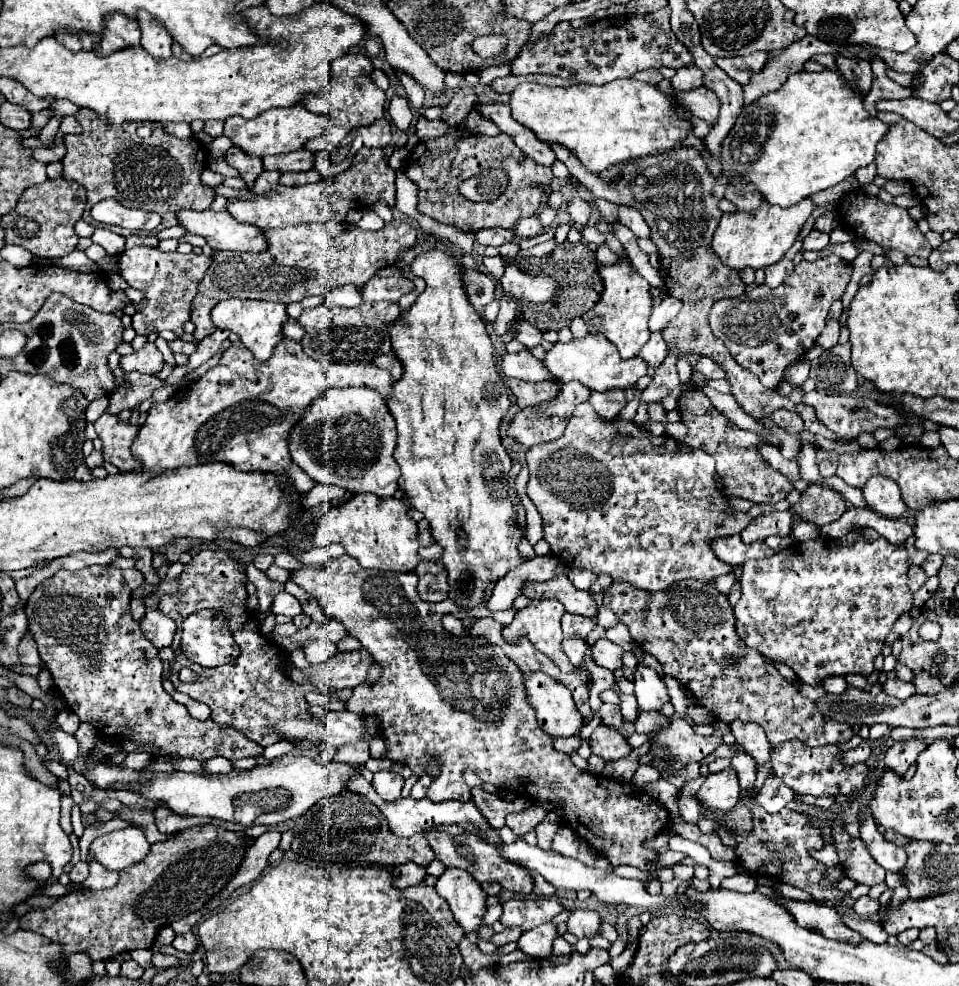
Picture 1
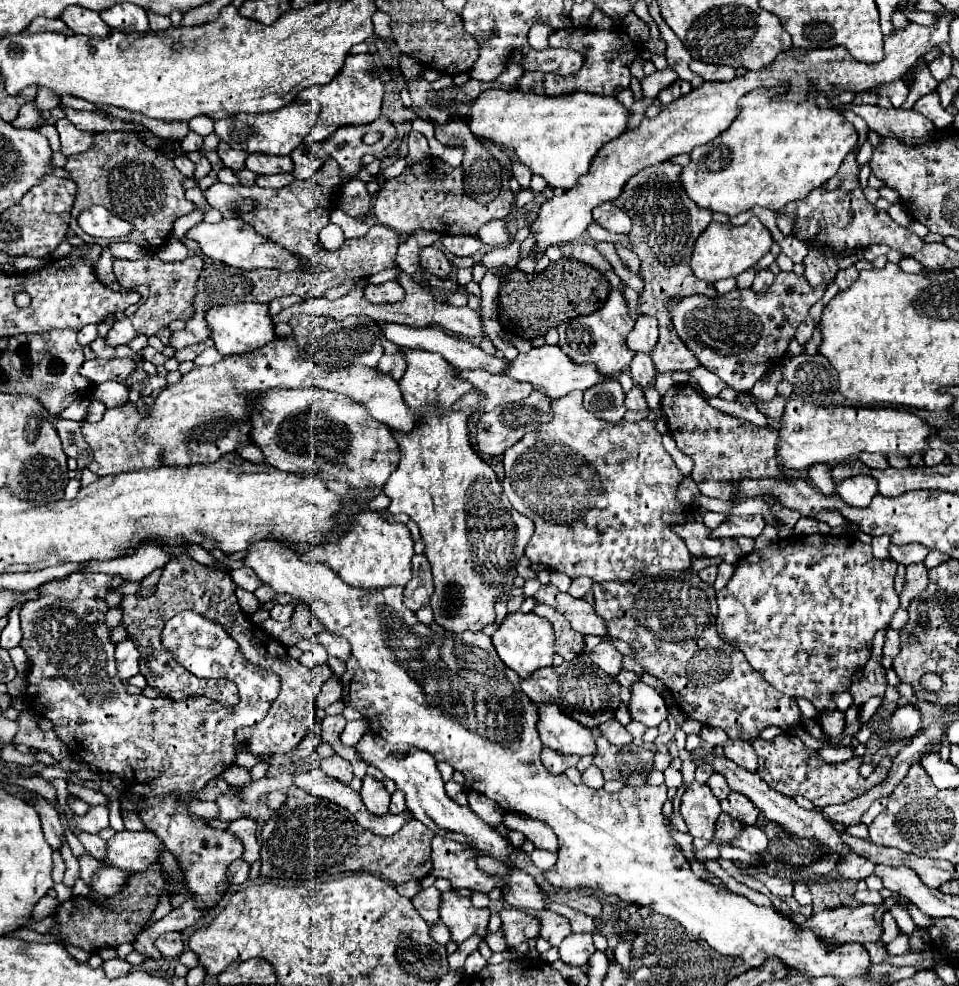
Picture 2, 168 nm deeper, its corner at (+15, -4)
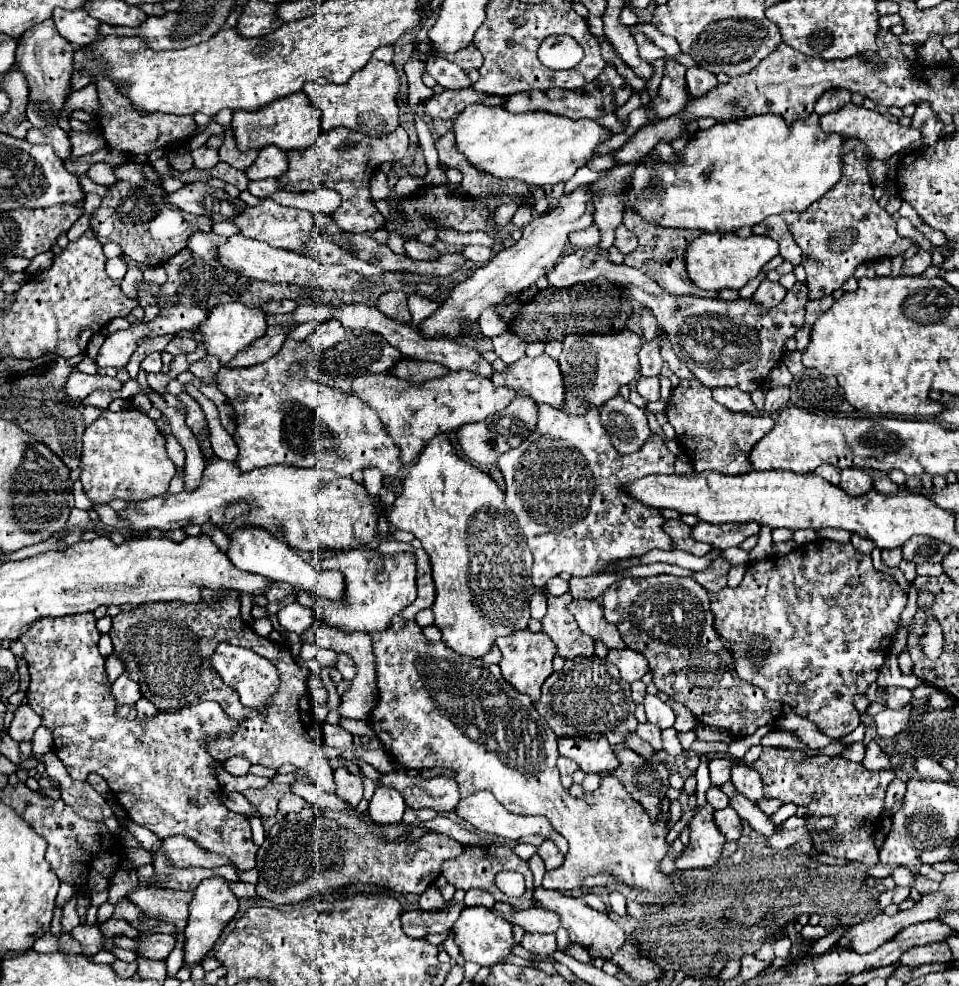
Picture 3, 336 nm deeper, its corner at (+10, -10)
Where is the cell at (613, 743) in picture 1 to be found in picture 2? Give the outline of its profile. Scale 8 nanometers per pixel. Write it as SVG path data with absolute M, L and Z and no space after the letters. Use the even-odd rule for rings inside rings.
M597 735L597 757L595 765L601 769L605 781L621 781L631 787L641 787L647 783L647 775L653 771L653 747L629 743L613 745L605 737Z

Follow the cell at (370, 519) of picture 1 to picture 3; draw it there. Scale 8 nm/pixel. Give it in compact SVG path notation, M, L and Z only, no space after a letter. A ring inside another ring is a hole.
M352 549L324 559L320 569L336 569L346 581L346 597L342 603L330 603L328 607L328 601L314 599L316 607L322 609L320 617L334 627L364 633L382 631L394 615L416 599L416 559L410 553L382 555L376 549Z

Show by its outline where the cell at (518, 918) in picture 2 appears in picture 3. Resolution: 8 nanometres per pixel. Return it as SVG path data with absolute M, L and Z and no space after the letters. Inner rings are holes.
M524 933L520 945L526 951L530 951L532 955L546 957L550 951L556 949L556 935L532 935L532 933Z

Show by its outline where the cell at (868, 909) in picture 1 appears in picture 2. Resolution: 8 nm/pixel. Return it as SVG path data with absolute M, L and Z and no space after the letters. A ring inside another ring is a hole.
M857 891L855 893L855 901L857 903L867 903L867 905L881 905L883 897L877 891Z

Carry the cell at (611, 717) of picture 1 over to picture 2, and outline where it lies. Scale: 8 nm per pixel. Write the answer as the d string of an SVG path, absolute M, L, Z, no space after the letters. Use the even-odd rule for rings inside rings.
M609 719L607 723L599 725L599 731L613 743L613 745L625 745L633 741L633 735L617 721L617 719Z

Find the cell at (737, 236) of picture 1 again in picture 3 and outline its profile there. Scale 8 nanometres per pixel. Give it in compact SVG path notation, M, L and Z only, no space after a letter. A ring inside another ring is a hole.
M714 231L714 233L702 233L690 243L690 249L686 253L686 269L692 279L700 289L740 289L744 287L750 279L754 279L762 267L778 255L778 243L770 237L764 235L750 235L746 239L734 235L734 233L724 233L724 231Z

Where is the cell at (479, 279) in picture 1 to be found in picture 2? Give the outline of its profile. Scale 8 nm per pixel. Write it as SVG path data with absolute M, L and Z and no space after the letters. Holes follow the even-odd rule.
M433 245L431 247L423 247L421 253L419 253L419 257L421 257L421 265L429 273L433 273L433 275L437 275L441 279L447 279L449 271L451 271L451 265L449 265L447 255L441 249L437 249Z

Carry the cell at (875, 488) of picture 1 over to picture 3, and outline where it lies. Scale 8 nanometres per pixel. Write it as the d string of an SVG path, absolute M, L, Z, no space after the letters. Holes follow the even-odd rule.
M846 469L842 471L842 479L840 479L840 489L852 497L858 497L858 495L866 495L868 491L874 489L872 485L872 477L862 471L862 469Z

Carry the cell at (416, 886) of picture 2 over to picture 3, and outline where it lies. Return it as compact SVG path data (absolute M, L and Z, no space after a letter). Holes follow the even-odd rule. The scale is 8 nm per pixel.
M428 887L424 893L420 893L418 905L420 905L420 909L440 909L440 907L444 907L444 901L442 901L438 887Z

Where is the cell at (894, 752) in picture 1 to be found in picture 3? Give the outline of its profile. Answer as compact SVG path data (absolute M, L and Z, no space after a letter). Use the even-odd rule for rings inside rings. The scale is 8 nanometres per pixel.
M764 747L758 761L752 765L764 781L764 793L772 799L782 799L782 803L796 803L808 807L808 815L830 815L836 819L836 825L826 835L814 835L814 845L834 857L854 859L864 865L878 863L878 849L874 849L874 829L878 825L878 817L884 807L884 795L892 779L894 771L870 771L864 769L862 763L844 759L844 757L826 757L816 755L808 757L794 749L778 749ZM828 835L838 835L840 843L826 843Z

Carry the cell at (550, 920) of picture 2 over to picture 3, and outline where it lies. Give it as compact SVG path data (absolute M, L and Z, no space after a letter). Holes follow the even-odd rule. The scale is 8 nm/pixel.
M532 907L516 911L510 917L510 923L520 925L526 933L556 933L560 929L560 915L544 907Z

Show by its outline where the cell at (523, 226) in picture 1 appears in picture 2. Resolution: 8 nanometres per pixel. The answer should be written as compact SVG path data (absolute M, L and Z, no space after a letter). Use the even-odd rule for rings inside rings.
M489 221L487 225L483 225L479 229L479 233L475 235L483 245L507 245L511 241L511 233L507 227L507 221Z

